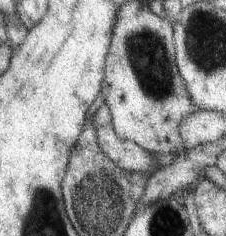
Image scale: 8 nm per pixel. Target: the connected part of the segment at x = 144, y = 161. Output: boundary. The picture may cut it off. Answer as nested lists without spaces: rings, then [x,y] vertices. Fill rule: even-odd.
[[[104,103],[93,115],[97,124],[100,146],[108,158],[130,172],[155,172],[161,166],[156,162],[154,153],[148,152],[139,144],[124,140],[115,131],[111,108]]]

